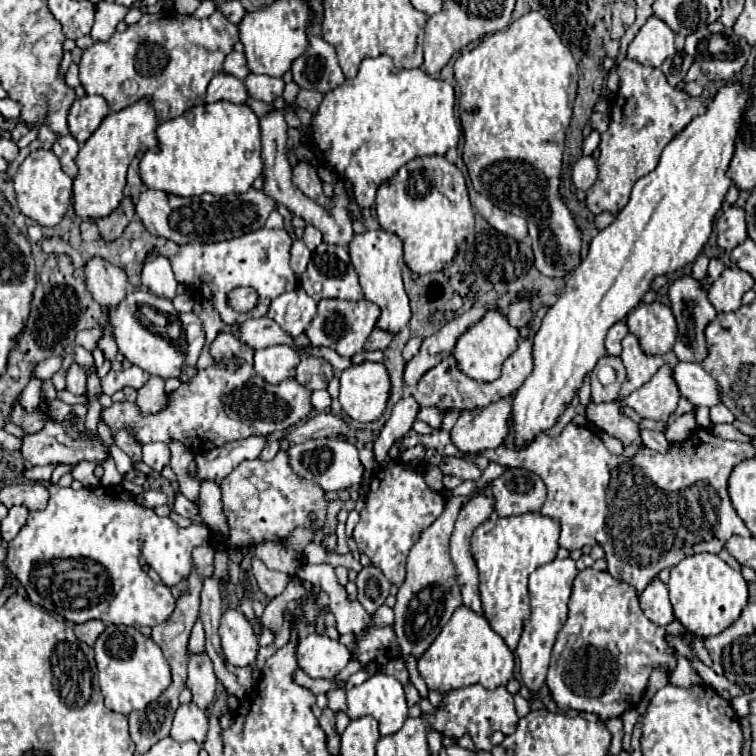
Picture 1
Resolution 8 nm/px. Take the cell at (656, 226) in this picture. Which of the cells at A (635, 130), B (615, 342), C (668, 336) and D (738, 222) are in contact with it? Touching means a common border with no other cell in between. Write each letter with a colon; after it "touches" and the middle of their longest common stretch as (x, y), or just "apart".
A: touches (659, 158)
B: touches (606, 335)
C: touches (631, 309)
D: touches (717, 214)

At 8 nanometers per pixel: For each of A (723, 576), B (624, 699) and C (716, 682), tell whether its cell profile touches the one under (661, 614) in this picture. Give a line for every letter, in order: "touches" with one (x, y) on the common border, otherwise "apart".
A: touches (669, 601)
B: touches (649, 618)
C: apart

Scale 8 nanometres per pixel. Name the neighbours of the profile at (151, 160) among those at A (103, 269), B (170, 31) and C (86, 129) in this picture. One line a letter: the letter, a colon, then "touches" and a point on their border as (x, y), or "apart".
A: apart
B: touches (181, 114)
C: apart

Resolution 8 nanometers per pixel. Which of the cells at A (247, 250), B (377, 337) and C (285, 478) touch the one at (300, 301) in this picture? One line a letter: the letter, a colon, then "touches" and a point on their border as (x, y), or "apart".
A: touches (278, 296)
B: apart
C: apart

